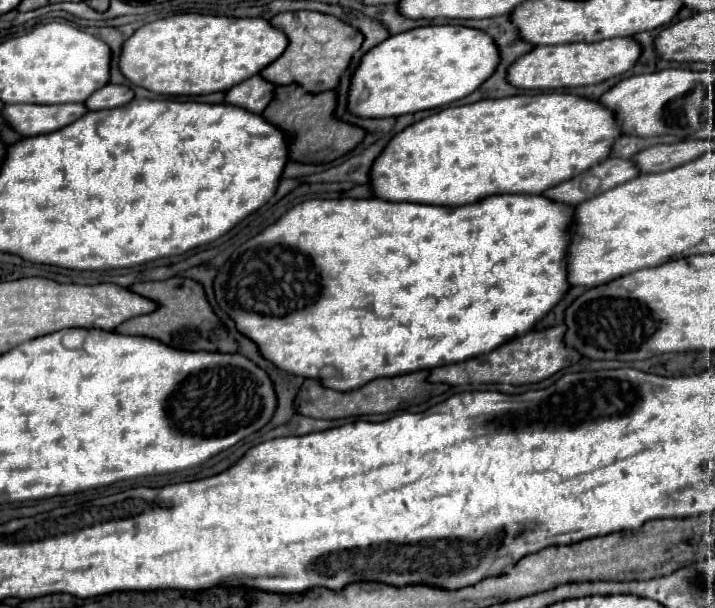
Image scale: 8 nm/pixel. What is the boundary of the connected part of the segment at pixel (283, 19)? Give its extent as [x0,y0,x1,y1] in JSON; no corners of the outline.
[260,10,362,94]

